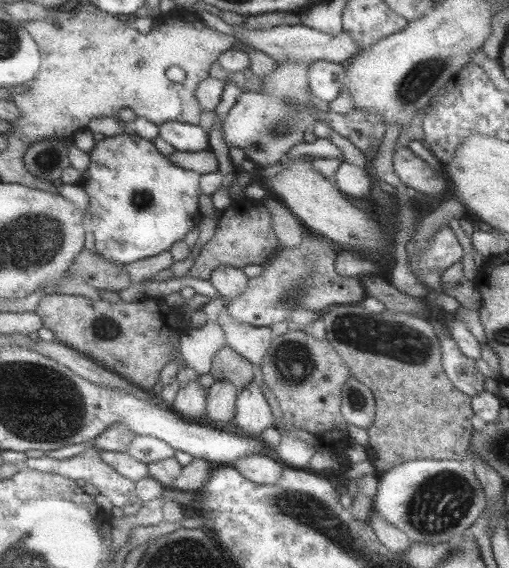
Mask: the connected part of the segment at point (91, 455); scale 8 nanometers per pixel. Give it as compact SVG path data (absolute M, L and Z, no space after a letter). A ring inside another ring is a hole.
M91 444L90 448L82 451L82 454L78 454L78 456L73 456L73 458L57 459L49 457L47 454L38 458L28 457L25 466L30 467L32 470L61 474L72 480L83 479L87 483L88 489L92 490L95 494L106 496L115 507L123 508L125 514L129 516L137 516L144 507L144 504L146 504L140 500L140 496L137 494L137 482L131 478L122 476L113 466L102 460L100 458L100 449L95 444Z

